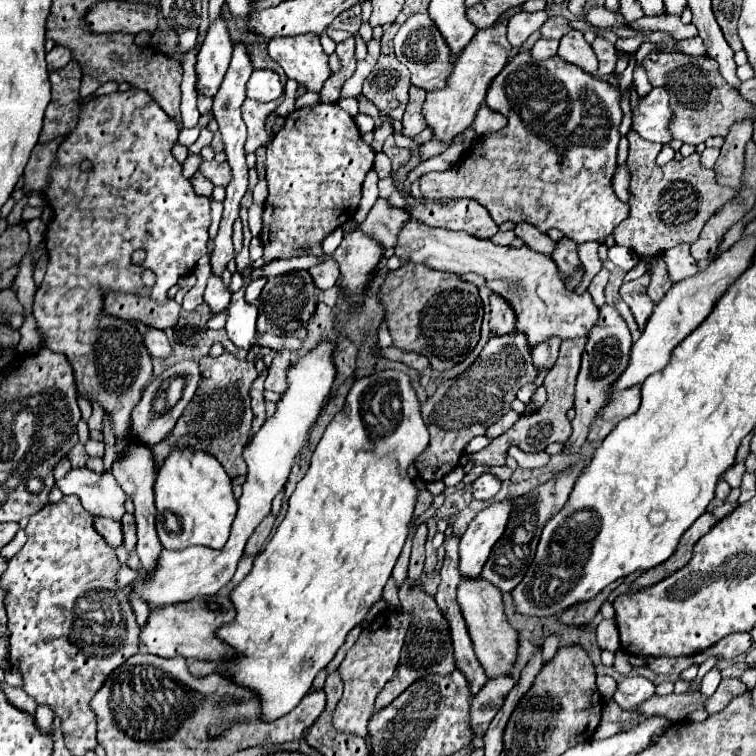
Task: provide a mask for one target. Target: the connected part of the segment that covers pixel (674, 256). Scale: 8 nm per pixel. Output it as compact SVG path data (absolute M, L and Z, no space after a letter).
M679 244L675 248L669 248L669 252L663 254L663 260L667 264L667 272L669 272L671 282L681 282L699 270L695 258L689 254L687 244Z

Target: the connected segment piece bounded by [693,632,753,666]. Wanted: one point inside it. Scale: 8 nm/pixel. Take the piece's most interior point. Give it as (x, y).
(734, 645)

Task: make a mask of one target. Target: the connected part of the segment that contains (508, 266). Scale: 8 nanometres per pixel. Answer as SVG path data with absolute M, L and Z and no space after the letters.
M409 222L401 230L399 242L395 246L395 256L417 264L429 264L431 268L445 268L455 274L475 272L485 276L485 284L491 292L505 298L517 316L517 332L527 336L529 348L557 336L579 338L587 336L597 322L597 306L585 292L581 296L567 292L563 276L559 274L555 262L529 246L505 248L495 246L491 240L479 240L469 234L459 234L443 228L427 228L419 222Z

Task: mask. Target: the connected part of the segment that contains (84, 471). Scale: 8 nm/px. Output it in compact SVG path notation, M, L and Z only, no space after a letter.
M81 466L57 480L57 488L65 496L77 496L81 506L95 516L121 520L125 514L125 492L111 472L95 474L87 466Z

